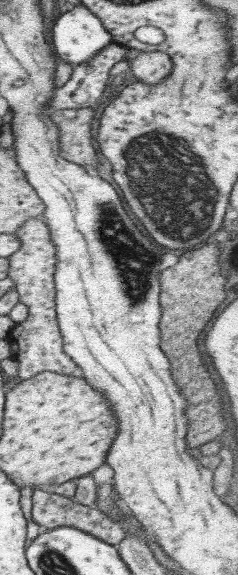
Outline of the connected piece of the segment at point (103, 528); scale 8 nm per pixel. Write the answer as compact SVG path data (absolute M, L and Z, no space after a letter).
M34 488L31 495L31 519L34 523L48 529L54 529L55 527L73 527L112 546L118 545L126 536L132 534L132 531L139 531L138 520L135 517L128 518L132 519L132 523L128 523L128 531L124 531L118 522L112 521L105 513L98 511L94 505L80 505L72 498L42 491L38 488Z

